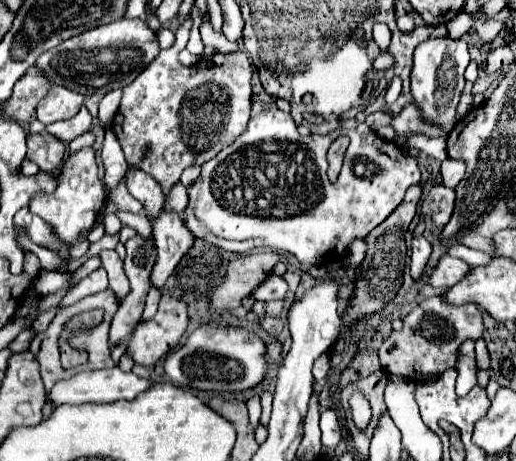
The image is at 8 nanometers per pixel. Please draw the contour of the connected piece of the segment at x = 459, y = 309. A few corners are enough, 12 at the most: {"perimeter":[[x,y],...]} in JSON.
{"perimeter":[[424,299],[380,347],[388,375],[422,381],[482,335],[476,303]]}

